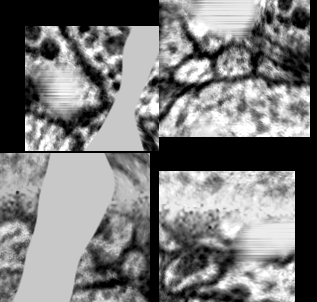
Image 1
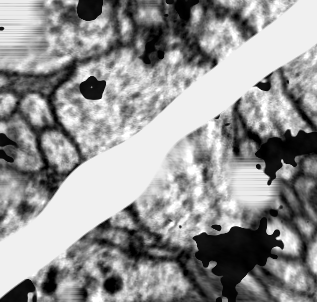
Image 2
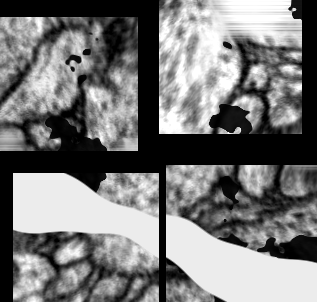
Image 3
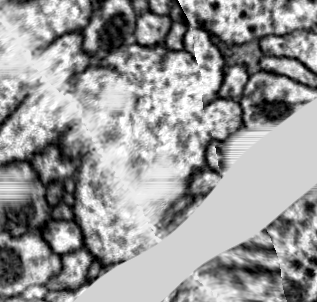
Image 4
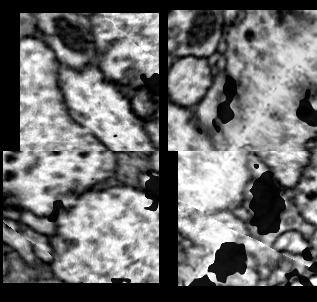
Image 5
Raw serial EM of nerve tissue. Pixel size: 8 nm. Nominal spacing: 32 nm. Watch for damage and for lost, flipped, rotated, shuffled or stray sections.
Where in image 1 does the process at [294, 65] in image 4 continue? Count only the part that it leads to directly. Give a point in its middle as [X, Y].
[176, 49]

